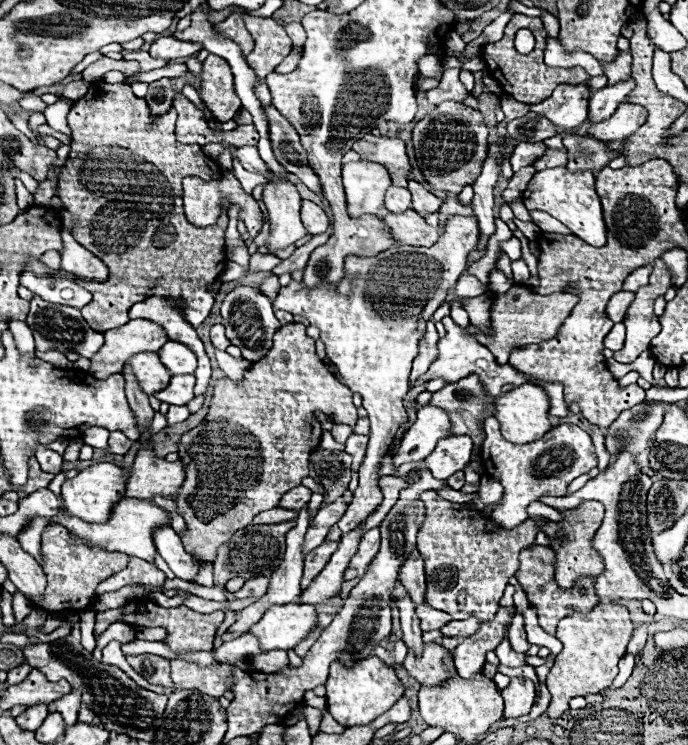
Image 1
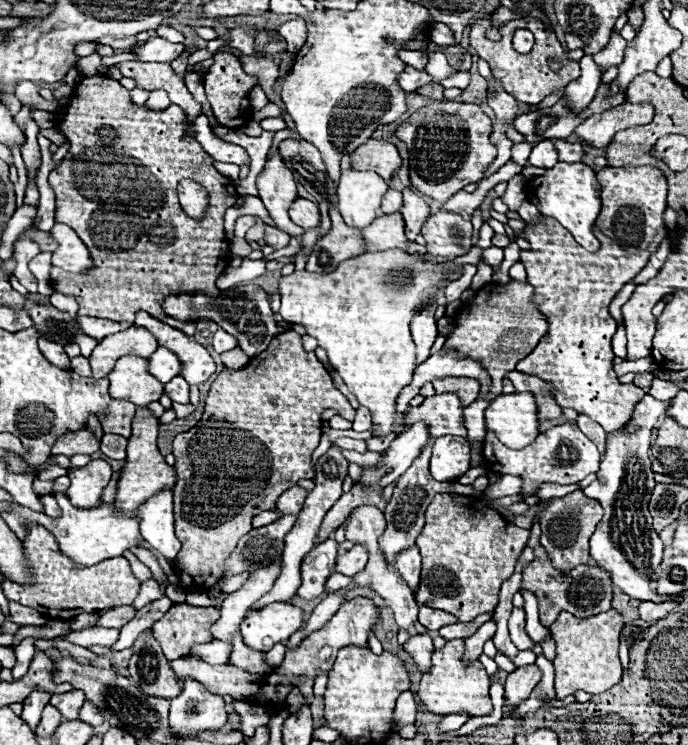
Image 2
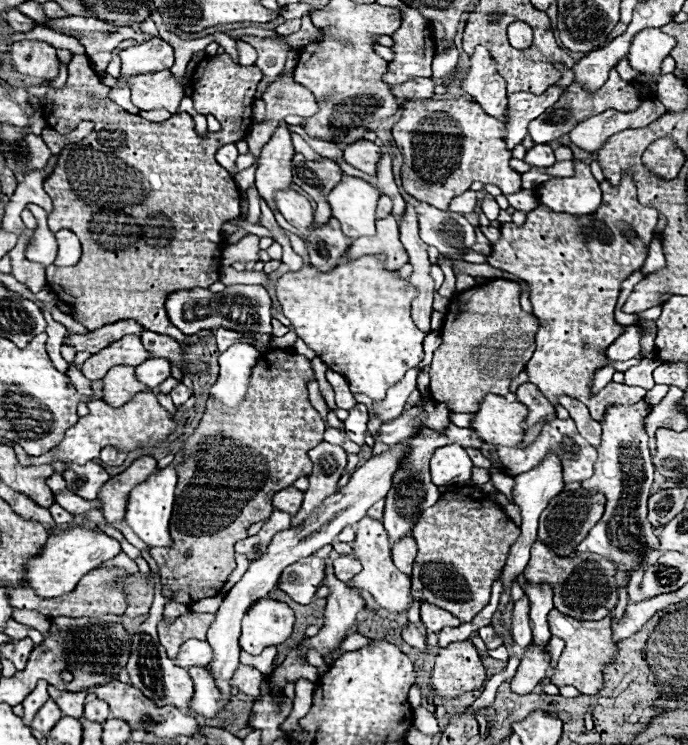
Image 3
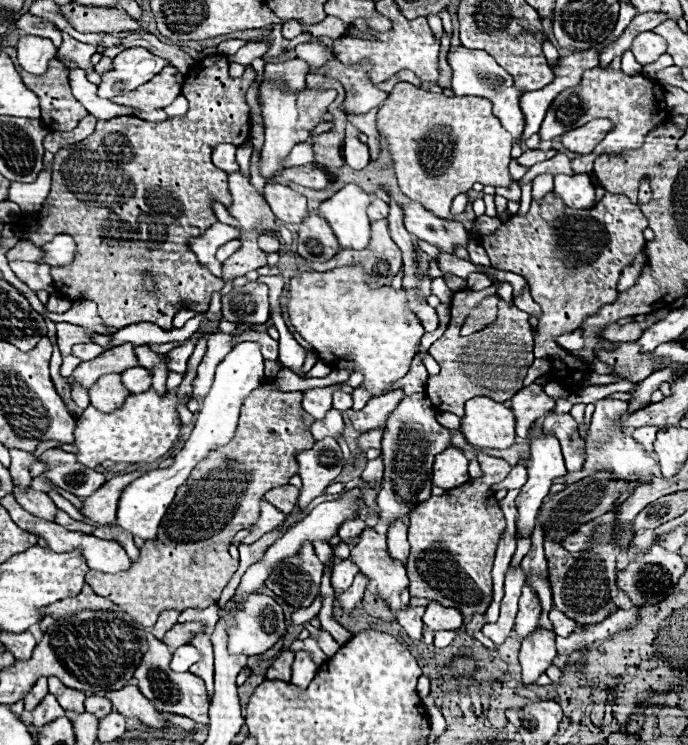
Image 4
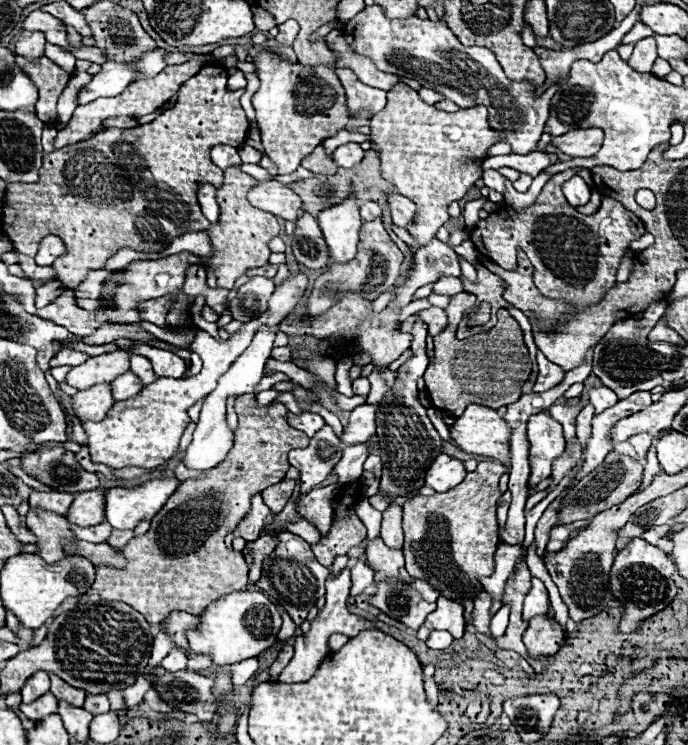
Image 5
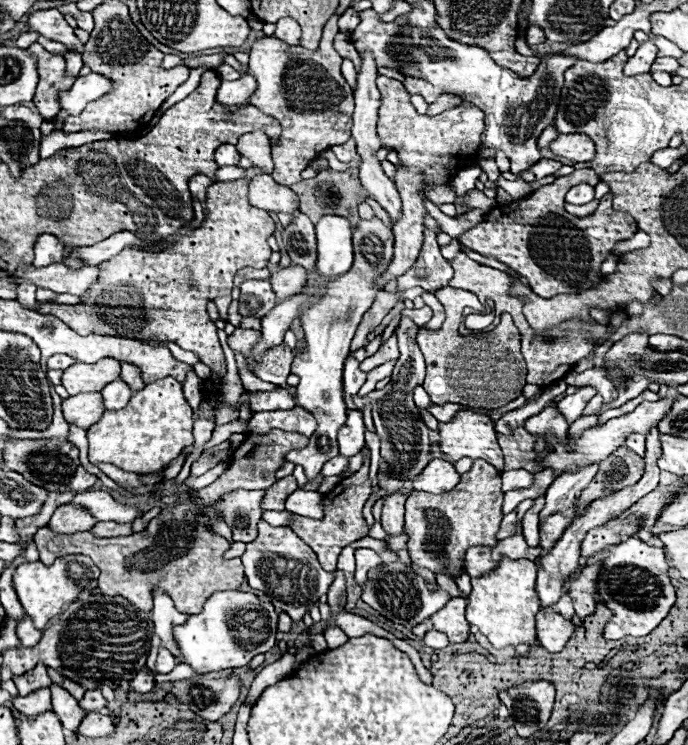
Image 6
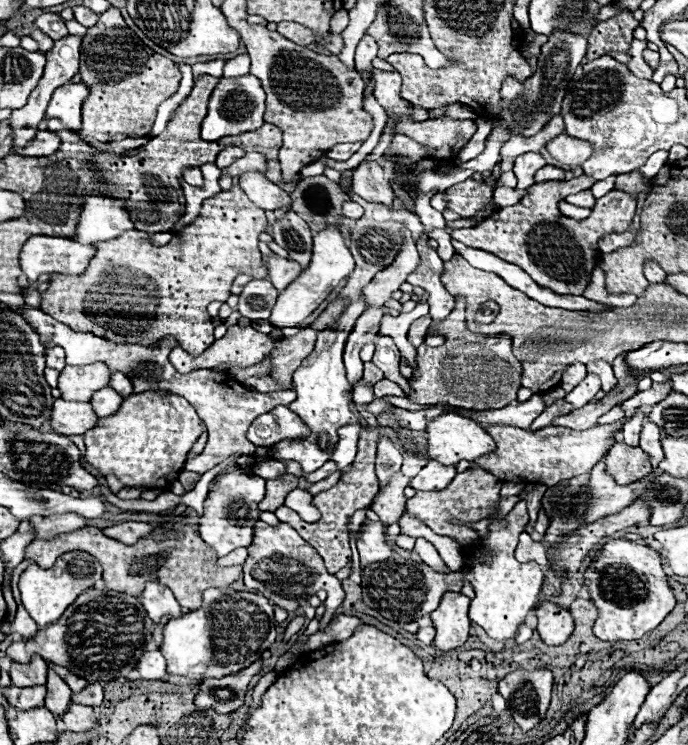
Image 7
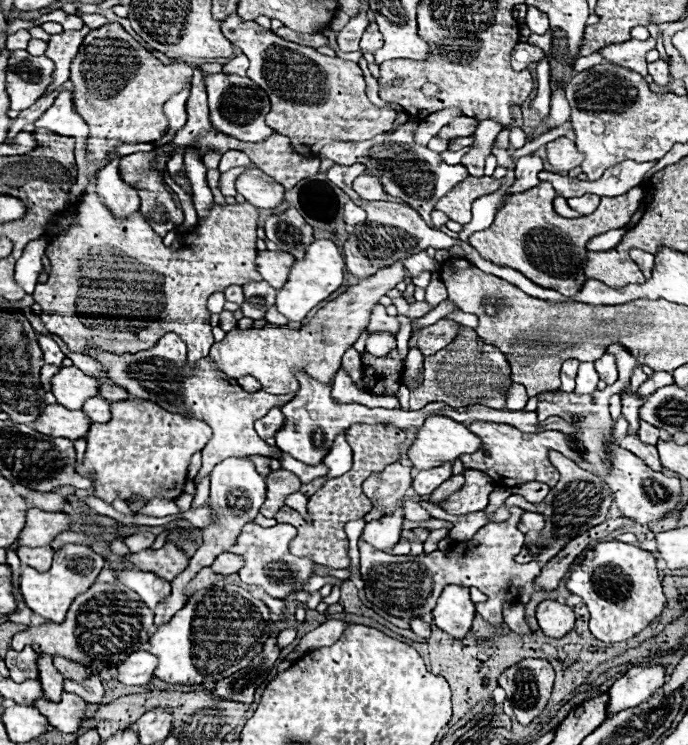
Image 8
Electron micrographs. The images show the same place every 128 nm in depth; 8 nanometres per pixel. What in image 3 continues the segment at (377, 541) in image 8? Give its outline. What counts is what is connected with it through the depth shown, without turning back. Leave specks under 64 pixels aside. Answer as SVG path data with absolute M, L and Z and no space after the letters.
M326 559L325 578L323 585L329 588L330 596L326 598L326 610L324 610L324 624L320 632L312 638L304 638L298 644L300 656L306 656L306 648L314 648L324 658L340 648L340 644L350 634L348 630L356 628L356 616L360 610L364 610L366 602L362 600L358 590L348 587L340 582L333 573L333 561Z

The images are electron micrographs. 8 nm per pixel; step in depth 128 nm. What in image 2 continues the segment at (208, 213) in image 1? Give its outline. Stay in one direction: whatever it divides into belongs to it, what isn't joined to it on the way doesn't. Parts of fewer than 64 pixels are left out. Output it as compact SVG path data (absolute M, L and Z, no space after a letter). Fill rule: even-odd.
M184 179L178 184L180 204L190 218L202 220L208 206L208 192L194 180ZM254 216L256 218L256 224L248 230L248 236L245 236L245 239L248 242L257 242L260 239L264 238L264 222L258 218L258 216Z

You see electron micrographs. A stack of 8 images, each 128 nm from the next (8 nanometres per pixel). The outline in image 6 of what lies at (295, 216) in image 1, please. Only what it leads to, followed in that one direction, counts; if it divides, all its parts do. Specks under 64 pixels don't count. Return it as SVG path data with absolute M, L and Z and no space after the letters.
M258 38L250 50L250 72L254 74L258 88L250 98L250 104L256 106L262 114L272 116L280 122L282 134L278 140L270 140L272 146L272 158L274 158L274 172L272 178L282 186L292 186L300 182L300 172L308 166L312 158L316 158L322 150L344 144L350 140L350 128L352 128L352 112L354 112L354 94L352 88L346 84L346 80L340 74L342 56L330 46L330 54L326 50L310 52L300 46L288 46L282 40L272 38Z

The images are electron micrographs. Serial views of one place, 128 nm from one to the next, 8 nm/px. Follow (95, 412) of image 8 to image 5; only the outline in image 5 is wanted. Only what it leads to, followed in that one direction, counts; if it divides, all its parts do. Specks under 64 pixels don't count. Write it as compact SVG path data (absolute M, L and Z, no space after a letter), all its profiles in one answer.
M126 372L112 382L112 394L114 394L116 402L136 396L140 392L140 388L142 388L142 384L140 384L138 376L134 376L134 372Z

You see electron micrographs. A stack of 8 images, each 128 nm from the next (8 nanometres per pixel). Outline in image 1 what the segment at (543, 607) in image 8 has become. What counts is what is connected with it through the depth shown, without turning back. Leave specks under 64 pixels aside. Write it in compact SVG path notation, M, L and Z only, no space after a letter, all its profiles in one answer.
M512 678L508 688L502 690L504 698L504 720L520 718L530 712L534 704L534 684L530 680Z

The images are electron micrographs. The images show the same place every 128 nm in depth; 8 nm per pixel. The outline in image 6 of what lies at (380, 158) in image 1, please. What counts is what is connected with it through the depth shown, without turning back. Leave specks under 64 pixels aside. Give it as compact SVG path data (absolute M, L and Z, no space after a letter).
M348 140L346 144L338 144L338 146L334 146L332 152L334 152L336 158L338 158L340 162L344 162L344 164L350 164L350 162L354 162L354 160L358 158L358 152L356 152L356 144L354 144L354 140Z

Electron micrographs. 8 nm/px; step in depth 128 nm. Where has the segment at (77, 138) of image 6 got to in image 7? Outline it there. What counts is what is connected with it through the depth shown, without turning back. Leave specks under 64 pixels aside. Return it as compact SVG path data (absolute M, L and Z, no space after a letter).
M38 132L36 138L24 148L24 156L50 156L60 148L60 138L56 132Z

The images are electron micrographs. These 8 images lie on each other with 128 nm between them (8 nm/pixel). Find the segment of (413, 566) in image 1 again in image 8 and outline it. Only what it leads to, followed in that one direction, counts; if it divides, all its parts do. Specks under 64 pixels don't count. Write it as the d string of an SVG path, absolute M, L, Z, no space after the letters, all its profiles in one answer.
M394 462L380 474L370 476L370 480L362 484L362 492L372 500L374 508L378 508L382 514L390 514L394 508L402 508L402 498L410 484L410 468Z

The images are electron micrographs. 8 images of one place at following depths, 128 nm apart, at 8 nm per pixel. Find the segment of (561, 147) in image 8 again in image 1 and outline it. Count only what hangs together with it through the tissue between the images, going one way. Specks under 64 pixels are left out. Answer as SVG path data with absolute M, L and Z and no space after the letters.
M622 102L608 120L602 120L602 122L590 126L588 134L598 140L606 140L606 142L624 140L624 138L632 136L646 122L646 118L648 118L646 108L642 108L638 104Z

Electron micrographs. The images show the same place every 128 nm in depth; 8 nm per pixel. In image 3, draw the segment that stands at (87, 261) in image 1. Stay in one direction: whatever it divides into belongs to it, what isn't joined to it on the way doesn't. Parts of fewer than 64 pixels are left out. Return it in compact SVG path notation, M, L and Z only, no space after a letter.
M60 230L60 232L56 232L56 240L58 240L58 256L56 256L54 264L56 266L78 264L80 256L82 256L82 248L80 248L80 240L76 238L76 234L70 230Z

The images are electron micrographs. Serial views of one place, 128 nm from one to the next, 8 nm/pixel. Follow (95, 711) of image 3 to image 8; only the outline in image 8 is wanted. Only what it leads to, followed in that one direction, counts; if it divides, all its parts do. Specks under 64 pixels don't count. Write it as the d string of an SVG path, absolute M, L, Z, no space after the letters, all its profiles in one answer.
M90 676L84 682L72 682L72 680L64 680L64 690L70 694L80 696L82 700L86 700L88 704L100 704L104 698L104 688L100 684L98 676Z

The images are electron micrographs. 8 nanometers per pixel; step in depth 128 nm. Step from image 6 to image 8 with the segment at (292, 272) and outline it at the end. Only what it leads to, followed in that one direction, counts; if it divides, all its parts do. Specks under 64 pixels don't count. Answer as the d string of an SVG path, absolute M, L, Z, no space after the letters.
M264 250L264 252L258 252L258 258L256 258L258 272L276 290L280 290L286 284L292 264L294 264L294 256L290 256L288 252L280 252L280 250L278 252Z

